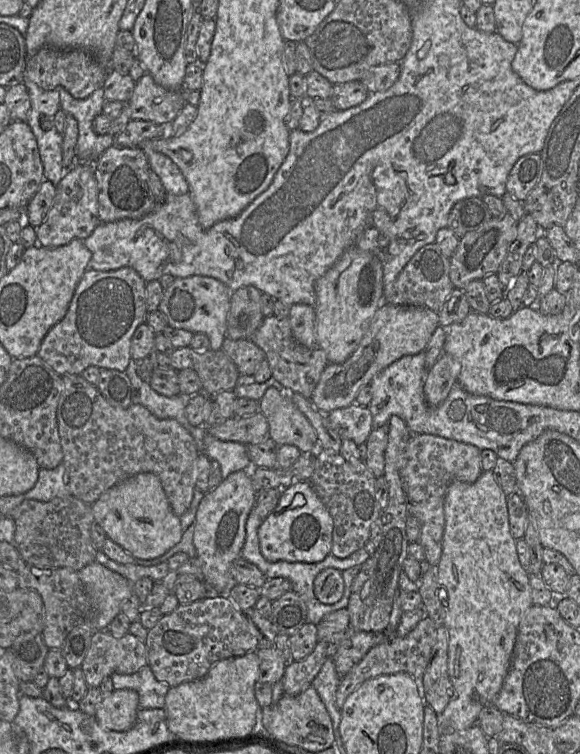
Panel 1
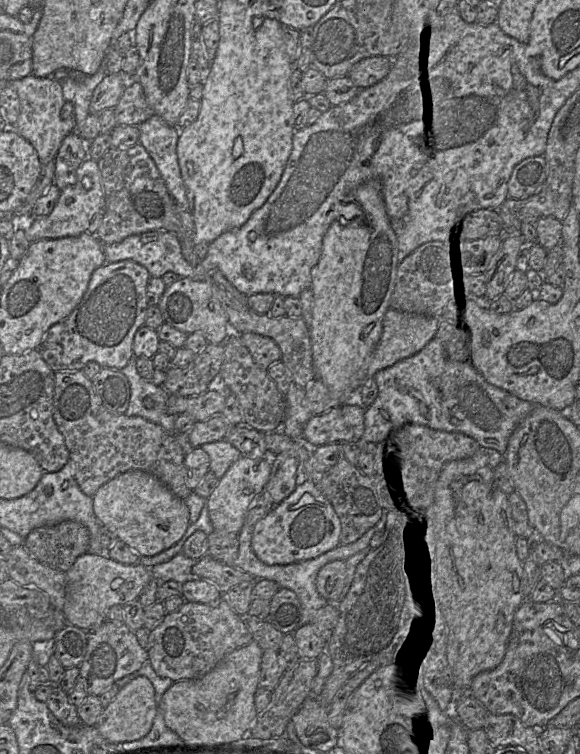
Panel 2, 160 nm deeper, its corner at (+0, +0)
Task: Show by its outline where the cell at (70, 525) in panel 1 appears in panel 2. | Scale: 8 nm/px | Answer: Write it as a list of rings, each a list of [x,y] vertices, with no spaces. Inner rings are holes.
[[[63,521],[33,529],[23,544],[40,563],[67,572],[79,556],[87,553],[89,532],[78,522]]]

